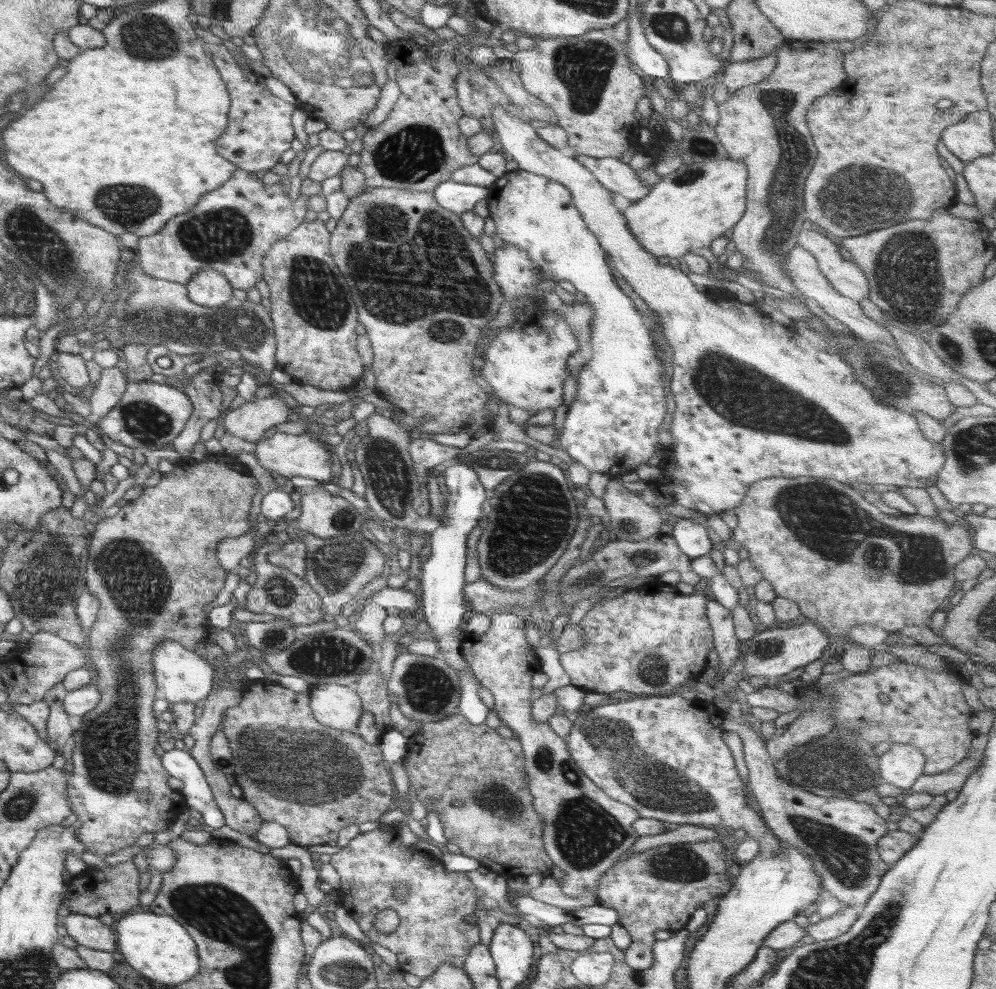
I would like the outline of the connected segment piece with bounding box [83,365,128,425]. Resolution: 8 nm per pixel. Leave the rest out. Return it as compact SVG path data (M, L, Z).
M115 365L112 368L103 368L100 380L95 384L95 389L90 396L92 408L90 416L84 418L83 424L96 425L100 419L111 412L126 390L128 381L122 371Z

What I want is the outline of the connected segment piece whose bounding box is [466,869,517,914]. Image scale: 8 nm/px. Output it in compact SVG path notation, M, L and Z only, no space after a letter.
M478 869L466 874L469 882L481 896L488 896L498 901L499 908L507 914L517 913L507 895L507 879L497 873L482 874Z

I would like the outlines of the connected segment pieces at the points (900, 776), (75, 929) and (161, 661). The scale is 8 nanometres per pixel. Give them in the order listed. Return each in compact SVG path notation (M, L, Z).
M894 743L890 750L878 758L878 774L883 783L908 789L923 776L926 758L910 743Z
M71 913L63 918L68 936L82 946L114 953L117 945L117 935L114 927L100 921L98 917Z
M163 640L153 650L153 665L158 690L172 705L176 702L204 701L216 684L215 668L205 657L196 655L194 651L184 648L174 640Z

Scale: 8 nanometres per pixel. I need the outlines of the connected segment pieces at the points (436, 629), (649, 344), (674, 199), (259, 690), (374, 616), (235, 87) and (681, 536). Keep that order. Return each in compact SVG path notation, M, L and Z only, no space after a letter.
M454 459L445 464L440 472L446 480L449 496L445 500L444 515L441 525L428 538L432 550L429 557L422 560L421 573L418 576L420 582L420 611L418 616L428 622L427 635L433 636L438 642L441 652L440 658L444 659L450 668L453 668L461 682L461 697L458 712L471 722L479 725L485 722L490 711L481 701L478 695L479 681L472 677L471 668L461 655L461 644L468 637L464 630L460 629L462 618L467 610L468 602L463 597L464 567L466 564L467 538L471 530L482 518L482 506L490 496L489 492L482 486L476 471L470 463L462 459Z
M517 169L508 171L487 187L489 216L494 220L496 232L504 243L520 247L532 262L554 281L572 282L577 292L586 298L586 304L594 310L590 333L593 355L577 374L577 396L568 407L564 428L558 437L562 448L591 472L614 476L633 471L656 452L660 452L658 429L667 414L664 394L662 359L656 358L651 326L635 308L633 301L622 292L606 264L607 254L599 245L595 234L587 227L581 212L574 206L572 193L560 182L544 175Z
M741 160L702 161L683 164L667 174L639 201L622 212L634 238L652 257L680 259L688 253L711 261L710 244L730 230L746 210L747 170Z
M266 678L249 682L242 693L238 706L224 712L221 729L236 765L236 792L254 806L263 821L286 827L292 844L309 847L336 841L342 828L377 821L388 812L395 784L378 744L366 743L355 732L321 725L310 708L309 693L290 690Z
M368 602L365 603L360 617L351 624L351 627L361 634L361 637L373 648L379 648L387 638L383 629L383 622L387 616L386 608Z
M221 44L213 48L213 62L226 83L230 99L228 128L216 142L216 152L235 164L238 169L252 173L270 171L280 156L290 149L294 135L292 112L295 106L274 96L266 87L265 78L250 69L236 65L235 57Z
M677 519L673 522L674 538L678 549L691 559L709 555L713 545L709 539L706 525L696 523L693 519Z

